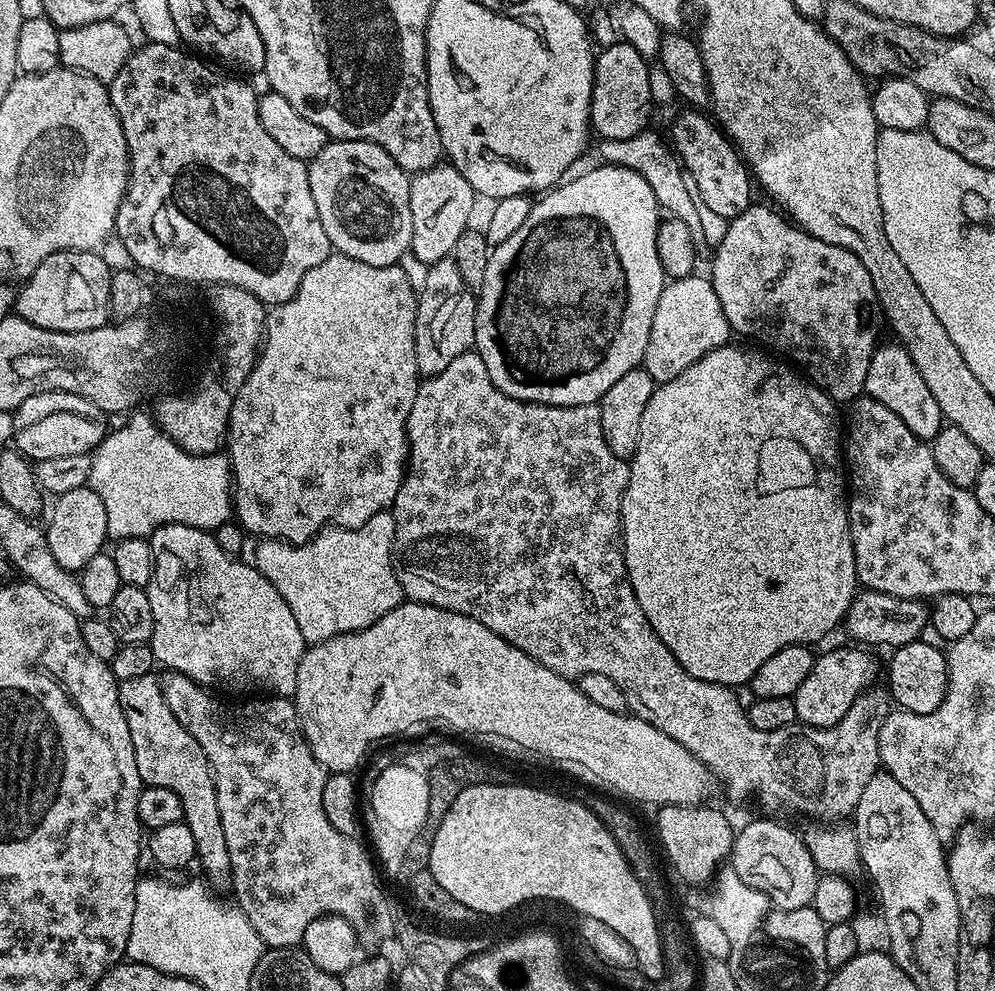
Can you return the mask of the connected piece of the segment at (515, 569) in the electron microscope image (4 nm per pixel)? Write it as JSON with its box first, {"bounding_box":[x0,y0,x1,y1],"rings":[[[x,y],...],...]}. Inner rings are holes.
{"bounding_box":[390,350,890,822],"rings":[[[474,350],[458,354],[458,358],[454,358],[454,362],[450,362],[450,366],[446,366],[446,370],[442,370],[442,374],[427,377],[427,379],[417,387],[414,406],[410,406],[408,446],[406,449],[406,475],[404,481],[400,484],[398,494],[394,498],[394,502],[390,509],[394,522],[396,523],[396,537],[392,543],[392,568],[396,571],[396,577],[400,583],[401,590],[404,591],[404,595],[409,601],[417,604],[433,604],[434,606],[445,608],[451,612],[466,614],[470,618],[482,622],[482,626],[486,626],[486,630],[494,630],[494,634],[498,634],[498,638],[502,638],[510,646],[518,646],[518,650],[530,654],[530,658],[534,658],[542,666],[554,670],[554,674],[567,676],[569,678],[579,678],[589,672],[590,674],[606,674],[610,678],[614,678],[614,682],[618,682],[618,690],[622,690],[622,694],[626,694],[626,702],[628,703],[627,711],[631,713],[631,715],[637,716],[640,720],[650,722],[650,726],[662,730],[662,734],[674,738],[674,742],[686,746],[686,750],[690,750],[690,754],[694,754],[694,758],[701,760],[702,763],[712,771],[712,775],[718,781],[719,787],[721,784],[721,786],[728,791],[730,799],[744,800],[747,796],[757,796],[757,798],[760,799],[761,806],[769,808],[769,810],[772,811],[769,813],[801,812],[804,816],[812,816],[808,818],[816,822],[840,822],[845,818],[851,817],[858,806],[858,798],[862,798],[862,790],[866,790],[866,782],[870,782],[870,778],[881,767],[880,751],[878,750],[878,734],[882,730],[882,722],[888,717],[890,711],[889,693],[880,686],[869,688],[867,692],[862,693],[862,695],[856,699],[854,706],[850,706],[850,710],[846,710],[846,714],[843,718],[829,728],[810,728],[806,724],[797,722],[790,725],[789,728],[783,728],[782,730],[758,730],[758,726],[754,726],[750,722],[745,705],[743,703],[740,705],[739,702],[736,701],[736,696],[732,693],[735,691],[733,691],[731,687],[715,684],[714,682],[702,682],[702,678],[694,678],[694,674],[686,674],[686,670],[682,670],[678,658],[674,658],[674,654],[670,654],[666,642],[662,642],[662,638],[658,638],[658,634],[654,634],[650,622],[646,622],[646,614],[642,614],[642,606],[638,606],[638,598],[634,594],[632,583],[628,581],[628,571],[624,565],[622,533],[620,531],[620,503],[624,497],[624,488],[628,485],[629,467],[629,461],[618,458],[614,454],[614,450],[610,450],[610,446],[606,446],[604,435],[602,434],[602,414],[600,413],[599,403],[583,404],[582,406],[550,406],[549,404],[535,404],[534,402],[526,402],[518,398],[510,398],[506,394],[502,394],[502,390],[498,390],[498,386],[494,386],[494,382],[490,382],[490,374],[486,370],[486,362],[482,362],[482,358],[479,354]]]}

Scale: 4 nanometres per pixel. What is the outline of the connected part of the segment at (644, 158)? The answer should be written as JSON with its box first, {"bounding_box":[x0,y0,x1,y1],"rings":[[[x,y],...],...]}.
{"bounding_box":[600,130,709,254],"rings":[[[645,130],[634,134],[634,138],[614,138],[613,140],[600,140],[600,160],[605,164],[626,166],[626,170],[634,170],[646,178],[650,190],[654,190],[654,198],[660,203],[661,209],[671,219],[681,220],[690,230],[693,245],[697,253],[704,254],[709,251],[706,234],[702,231],[702,222],[698,219],[698,209],[694,207],[694,188],[690,183],[681,163],[676,158],[675,151],[670,147],[669,141],[664,140],[653,130]]]}

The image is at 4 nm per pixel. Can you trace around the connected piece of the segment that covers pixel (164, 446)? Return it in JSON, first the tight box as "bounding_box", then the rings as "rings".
{"bounding_box":[88,410,234,542],"rings":[[[136,410],[127,417],[121,428],[107,433],[99,446],[91,453],[88,484],[102,498],[106,506],[108,535],[119,542],[129,538],[151,537],[155,528],[163,524],[185,524],[194,528],[215,530],[229,523],[234,516],[232,495],[232,463],[223,451],[208,456],[195,456],[178,446],[160,429],[151,415]]]}

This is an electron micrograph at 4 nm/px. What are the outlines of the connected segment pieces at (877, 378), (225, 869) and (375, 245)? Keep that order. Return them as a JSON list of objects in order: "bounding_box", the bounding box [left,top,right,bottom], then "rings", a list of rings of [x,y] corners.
[{"bounding_box":[863,342,945,442],"rings":[[[899,342],[891,343],[881,343],[872,356],[870,370],[866,370],[863,395],[874,398],[874,402],[882,402],[886,410],[894,410],[894,414],[898,414],[898,418],[902,418],[902,422],[906,422],[906,426],[914,430],[919,440],[930,442],[945,427],[944,415],[942,410],[938,410],[934,394],[930,394],[926,381],[922,379],[922,374],[918,374],[918,366],[914,366],[904,345]]]},{"bounding_box":[118,675,232,889],"rings":[[[155,675],[121,680],[118,687],[122,714],[126,714],[126,726],[130,726],[130,742],[134,742],[141,781],[147,787],[162,786],[178,794],[184,811],[184,824],[190,826],[190,834],[194,834],[196,860],[204,867],[203,879],[213,889],[227,889],[232,882],[230,850],[226,850],[222,814],[218,814],[218,794],[212,781],[212,768],[202,746],[198,746],[190,730],[174,718],[174,710],[166,706],[166,698],[162,698],[160,682]]]},{"bounding_box":[308,140,412,266],"rings":[[[332,140],[308,164],[308,177],[310,178],[310,194],[314,194],[314,206],[318,206],[318,218],[322,218],[322,230],[326,230],[326,238],[330,238],[333,249],[335,249],[339,255],[349,256],[358,262],[366,262],[366,266],[390,266],[391,264],[399,264],[402,257],[409,255],[412,246],[412,227],[410,226],[410,186],[412,185],[412,181],[409,173],[404,172],[402,166],[398,166],[398,162],[394,162],[394,158],[390,158],[390,154],[386,154],[386,150],[382,150],[382,146],[378,146],[369,140]]]}]

